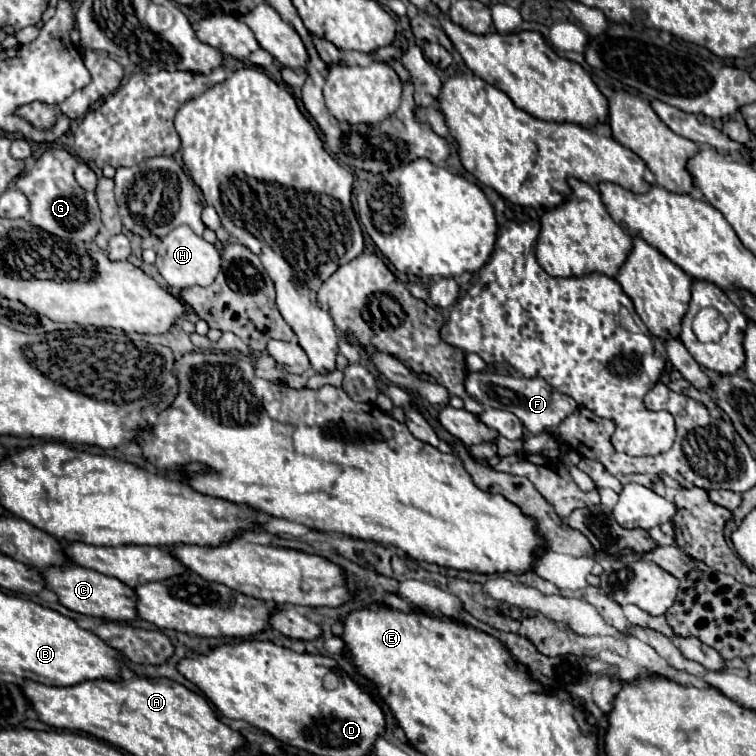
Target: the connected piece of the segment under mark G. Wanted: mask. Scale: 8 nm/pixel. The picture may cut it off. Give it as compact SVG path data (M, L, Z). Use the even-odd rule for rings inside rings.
M48 149L36 159L28 173L16 177L16 187L28 197L30 203L30 225L40 227L62 239L92 241L100 227L100 209L94 197L90 197L74 179L74 169L78 161L64 149Z

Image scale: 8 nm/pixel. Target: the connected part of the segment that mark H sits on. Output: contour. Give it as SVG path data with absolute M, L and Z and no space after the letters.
M176 227L172 233L168 233L162 241L160 241L160 247L158 247L158 257L156 257L156 267L160 271L160 275L164 277L164 281L180 291L180 289L186 289L186 287L192 287L192 285L200 285L200 287L208 287L214 283L220 267L222 267L222 257L220 257L220 251L204 241L202 237L194 235L190 227Z

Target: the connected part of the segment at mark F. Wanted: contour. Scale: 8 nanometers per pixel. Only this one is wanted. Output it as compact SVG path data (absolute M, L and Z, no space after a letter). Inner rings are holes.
M480 371L480 373L468 373L464 385L468 395L474 397L484 407L512 411L532 435L538 435L542 431L552 431L552 427L556 427L560 419L566 419L578 407L578 403L572 397L558 393L542 377L528 379L528 377L510 377L492 371Z

